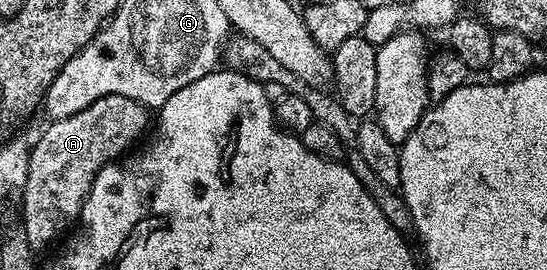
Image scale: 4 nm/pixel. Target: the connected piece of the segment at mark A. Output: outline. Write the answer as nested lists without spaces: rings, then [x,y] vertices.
[[[109,95],[97,99],[85,107],[85,111],[77,111],[77,115],[48,124],[39,142],[30,146],[29,175],[21,190],[21,227],[32,250],[39,251],[42,245],[49,244],[54,237],[61,236],[78,222],[83,201],[89,195],[89,187],[97,171],[110,161],[122,158],[130,150],[127,148],[142,135],[147,116],[147,106],[125,95]]]

